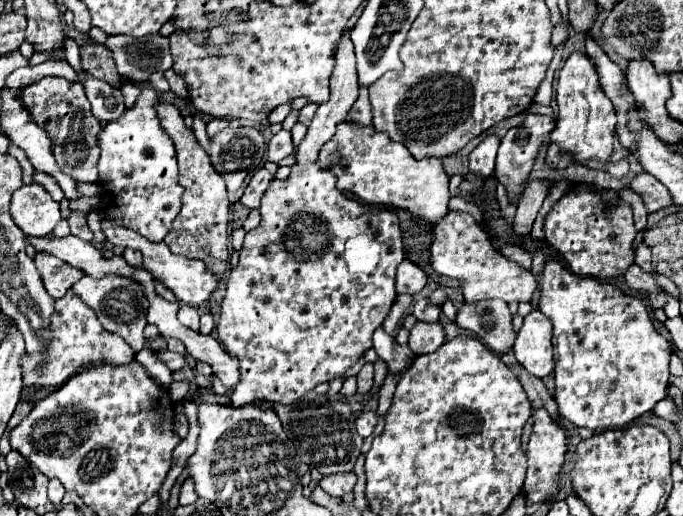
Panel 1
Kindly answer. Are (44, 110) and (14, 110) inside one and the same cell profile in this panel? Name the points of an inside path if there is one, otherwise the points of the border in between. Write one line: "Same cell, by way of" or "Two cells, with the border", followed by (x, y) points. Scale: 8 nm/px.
Two cells, with the border (20, 91), (22, 103), (28, 110), (30, 117), (50, 136), (52, 142), (51, 150), (60, 171), (69, 175), (77, 182)

